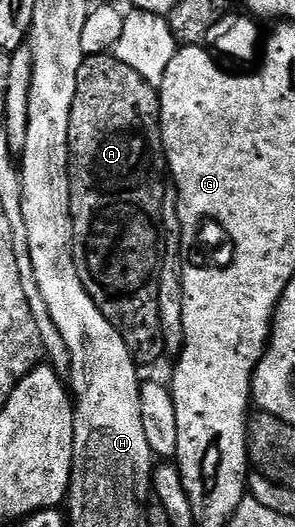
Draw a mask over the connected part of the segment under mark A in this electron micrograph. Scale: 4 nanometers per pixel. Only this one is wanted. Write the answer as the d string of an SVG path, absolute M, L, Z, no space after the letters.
M106 54L103 56L86 56L79 66L77 85L75 86L75 102L71 106L69 119L69 209L73 219L73 261L77 267L79 278L87 290L89 297L99 306L99 310L119 330L127 350L133 355L138 365L153 364L161 355L166 355L165 339L159 318L159 286L157 277L161 267L163 255L163 237L161 234L161 207L167 198L165 180L163 175L163 149L161 146L161 97L158 89L149 84L131 66L119 62L116 56Z

